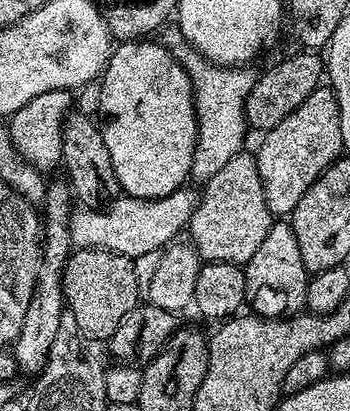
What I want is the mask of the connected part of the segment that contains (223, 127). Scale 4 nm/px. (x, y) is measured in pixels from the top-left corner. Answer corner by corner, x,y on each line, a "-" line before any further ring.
182,45
180,49
177,48
176,58
185,67
190,84
194,87
194,108
198,118
198,136
196,137
196,149
194,150
194,160
190,166
190,174
195,180
198,178
199,181
205,181
216,173
220,173
221,167
228,165
228,161
232,161
232,157
236,157
244,149
245,143
242,142
245,141
246,135
248,136
246,102
248,101
248,93
252,93
252,85
256,75
255,72
250,72
251,68
246,65
220,67
186,45

